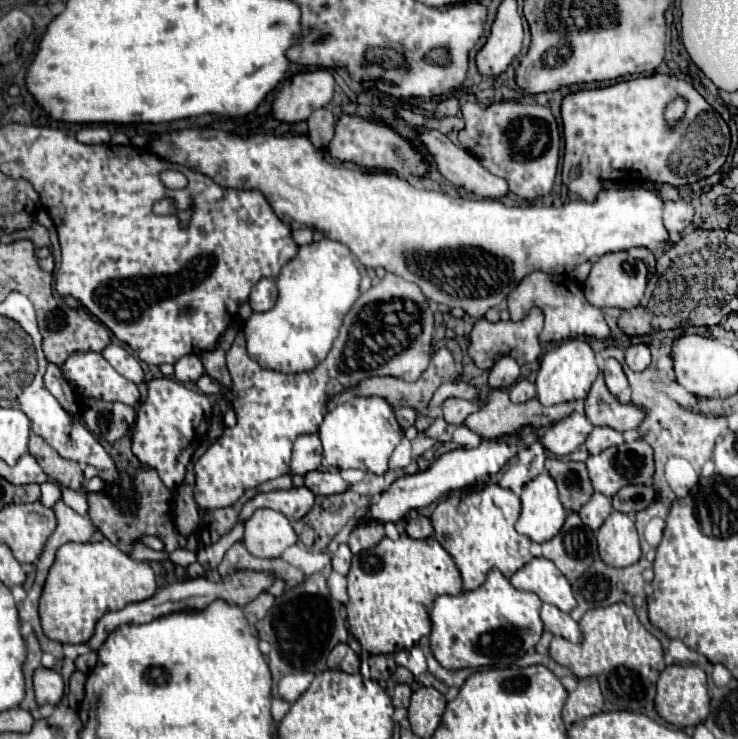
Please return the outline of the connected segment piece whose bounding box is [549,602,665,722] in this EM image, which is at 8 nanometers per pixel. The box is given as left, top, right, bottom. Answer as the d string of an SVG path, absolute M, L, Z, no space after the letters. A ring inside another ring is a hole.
M623 602L605 608L593 608L585 612L579 626L583 632L583 642L573 644L561 636L555 636L549 646L551 658L561 666L567 666L577 678L597 678L605 700L619 706L621 710L639 712L663 722L653 706L655 684L659 680L659 674L665 670L663 648L661 642L643 628L633 608L625 606Z

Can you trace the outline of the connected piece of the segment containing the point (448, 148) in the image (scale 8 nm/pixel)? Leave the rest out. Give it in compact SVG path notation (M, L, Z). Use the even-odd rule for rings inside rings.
M415 128L415 134L419 136L421 144L425 146L427 154L433 158L437 170L441 176L445 176L449 182L463 186L465 190L473 192L479 198L499 198L503 194L507 194L507 182L499 176L493 176L487 168L483 168L471 154L467 154L461 146L453 144L445 134L441 134L439 130L429 130L429 128Z

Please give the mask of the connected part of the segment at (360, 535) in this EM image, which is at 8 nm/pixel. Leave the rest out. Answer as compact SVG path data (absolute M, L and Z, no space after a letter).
M367 522L367 524L359 524L353 528L353 532L349 534L349 548L353 554L361 552L361 550L367 550L367 548L373 548L377 546L381 540L383 540L385 532L383 532L383 526L381 524L375 524L375 522Z

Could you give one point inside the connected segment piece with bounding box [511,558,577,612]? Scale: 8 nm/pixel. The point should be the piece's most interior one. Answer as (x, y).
(541, 576)

